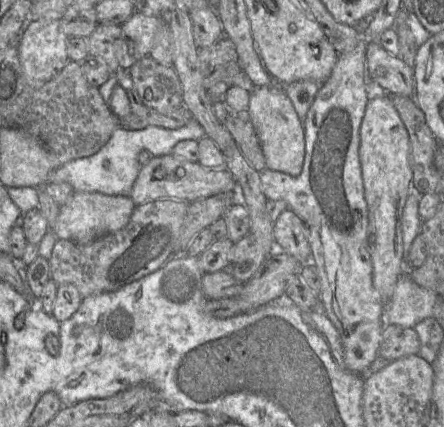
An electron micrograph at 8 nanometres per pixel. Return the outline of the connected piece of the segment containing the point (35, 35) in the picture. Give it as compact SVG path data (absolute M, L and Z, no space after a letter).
M58 19L30 21L23 28L17 42L17 50L22 73L30 86L40 88L70 61L66 51L66 40L67 36L61 32Z

